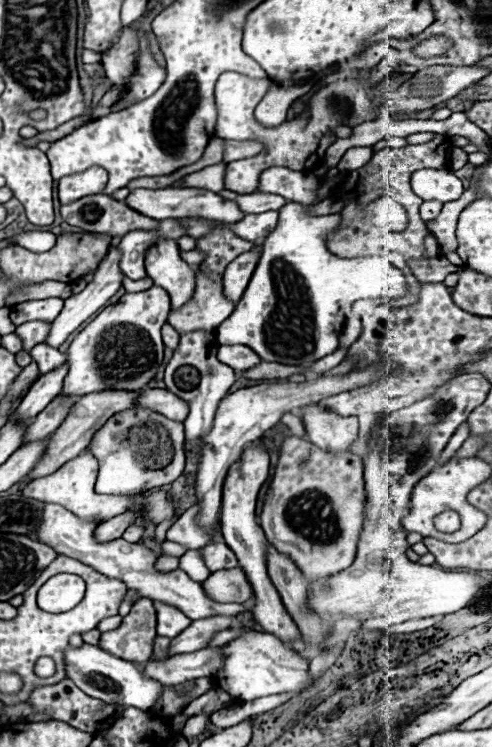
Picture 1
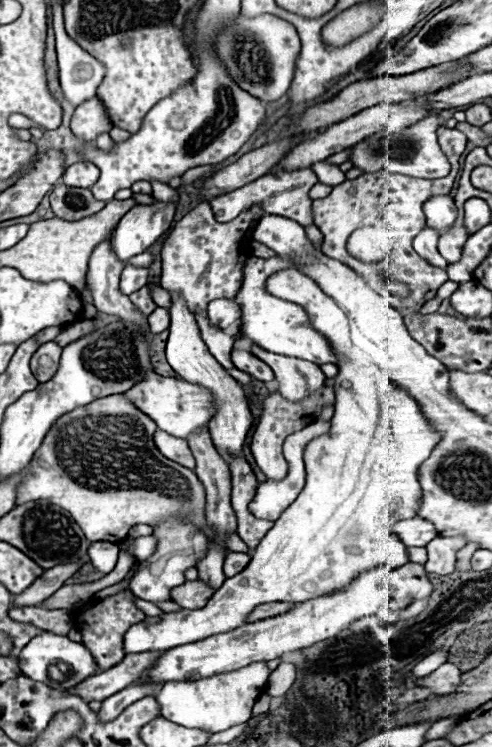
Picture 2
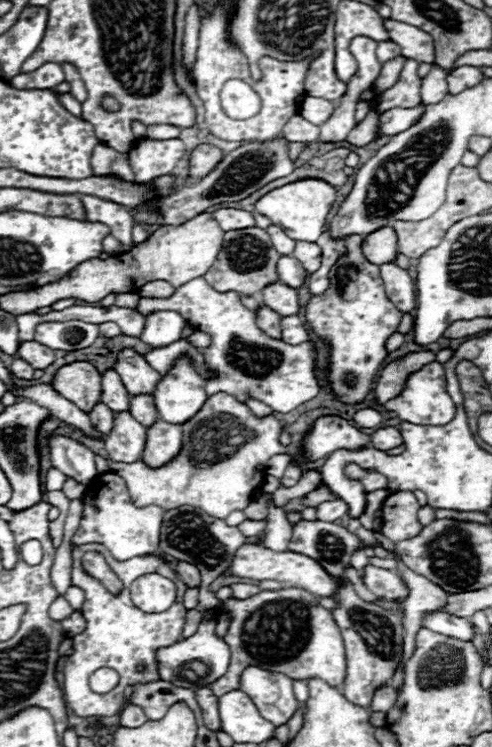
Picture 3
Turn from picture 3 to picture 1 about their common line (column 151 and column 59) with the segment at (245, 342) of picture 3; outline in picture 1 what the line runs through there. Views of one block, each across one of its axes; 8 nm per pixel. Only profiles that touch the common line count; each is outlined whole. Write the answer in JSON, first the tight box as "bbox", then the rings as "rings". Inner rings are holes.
{"bbox":[10,298,64,326],"rings":[[[44,298],[44,300],[28,300],[24,304],[16,304],[10,308],[10,320],[20,326],[32,320],[52,322],[64,306],[62,298]]]}

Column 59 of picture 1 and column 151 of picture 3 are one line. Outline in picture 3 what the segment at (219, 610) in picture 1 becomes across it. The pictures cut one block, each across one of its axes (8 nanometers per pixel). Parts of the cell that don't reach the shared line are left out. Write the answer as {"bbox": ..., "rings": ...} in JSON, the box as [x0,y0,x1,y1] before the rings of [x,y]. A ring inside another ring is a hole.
{"bbox":[72,472,162,560],"rings":[[[106,472],[96,476],[84,496],[84,512],[80,526],[72,538],[76,546],[80,544],[90,544],[98,542],[104,544],[116,560],[128,560],[134,556],[146,556],[158,552],[160,544],[160,526],[162,526],[162,508],[158,506],[146,506],[146,508],[136,508],[128,496],[126,482],[114,474]]]}

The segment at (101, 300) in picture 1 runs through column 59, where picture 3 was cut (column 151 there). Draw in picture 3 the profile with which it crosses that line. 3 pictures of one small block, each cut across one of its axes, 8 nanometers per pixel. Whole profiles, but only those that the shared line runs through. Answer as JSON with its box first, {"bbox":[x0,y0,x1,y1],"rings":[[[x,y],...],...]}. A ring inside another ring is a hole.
{"bbox":[142,312,186,348],"rings":[[[158,312],[154,316],[146,316],[146,328],[142,332],[142,342],[154,348],[164,348],[182,338],[182,330],[186,320],[178,316],[178,312]]]}

